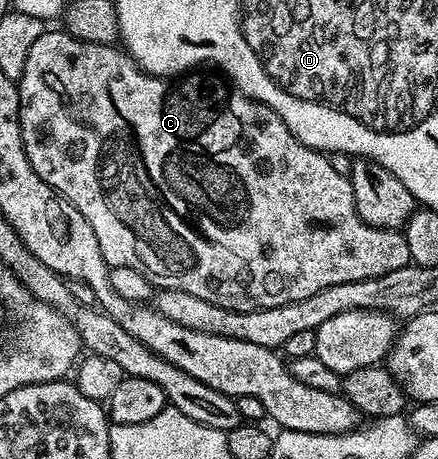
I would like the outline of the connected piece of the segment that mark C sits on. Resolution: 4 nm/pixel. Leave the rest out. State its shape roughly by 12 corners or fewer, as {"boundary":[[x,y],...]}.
{"boundary":[[43,30],[22,144],[109,267],[224,309],[411,266],[210,75]]}

